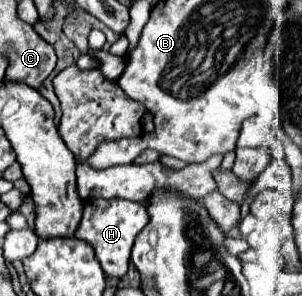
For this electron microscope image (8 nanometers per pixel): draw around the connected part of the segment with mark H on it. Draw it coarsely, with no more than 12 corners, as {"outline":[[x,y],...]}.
{"outline":[[92,198],[74,236],[108,276],[128,272],[144,204]]}

